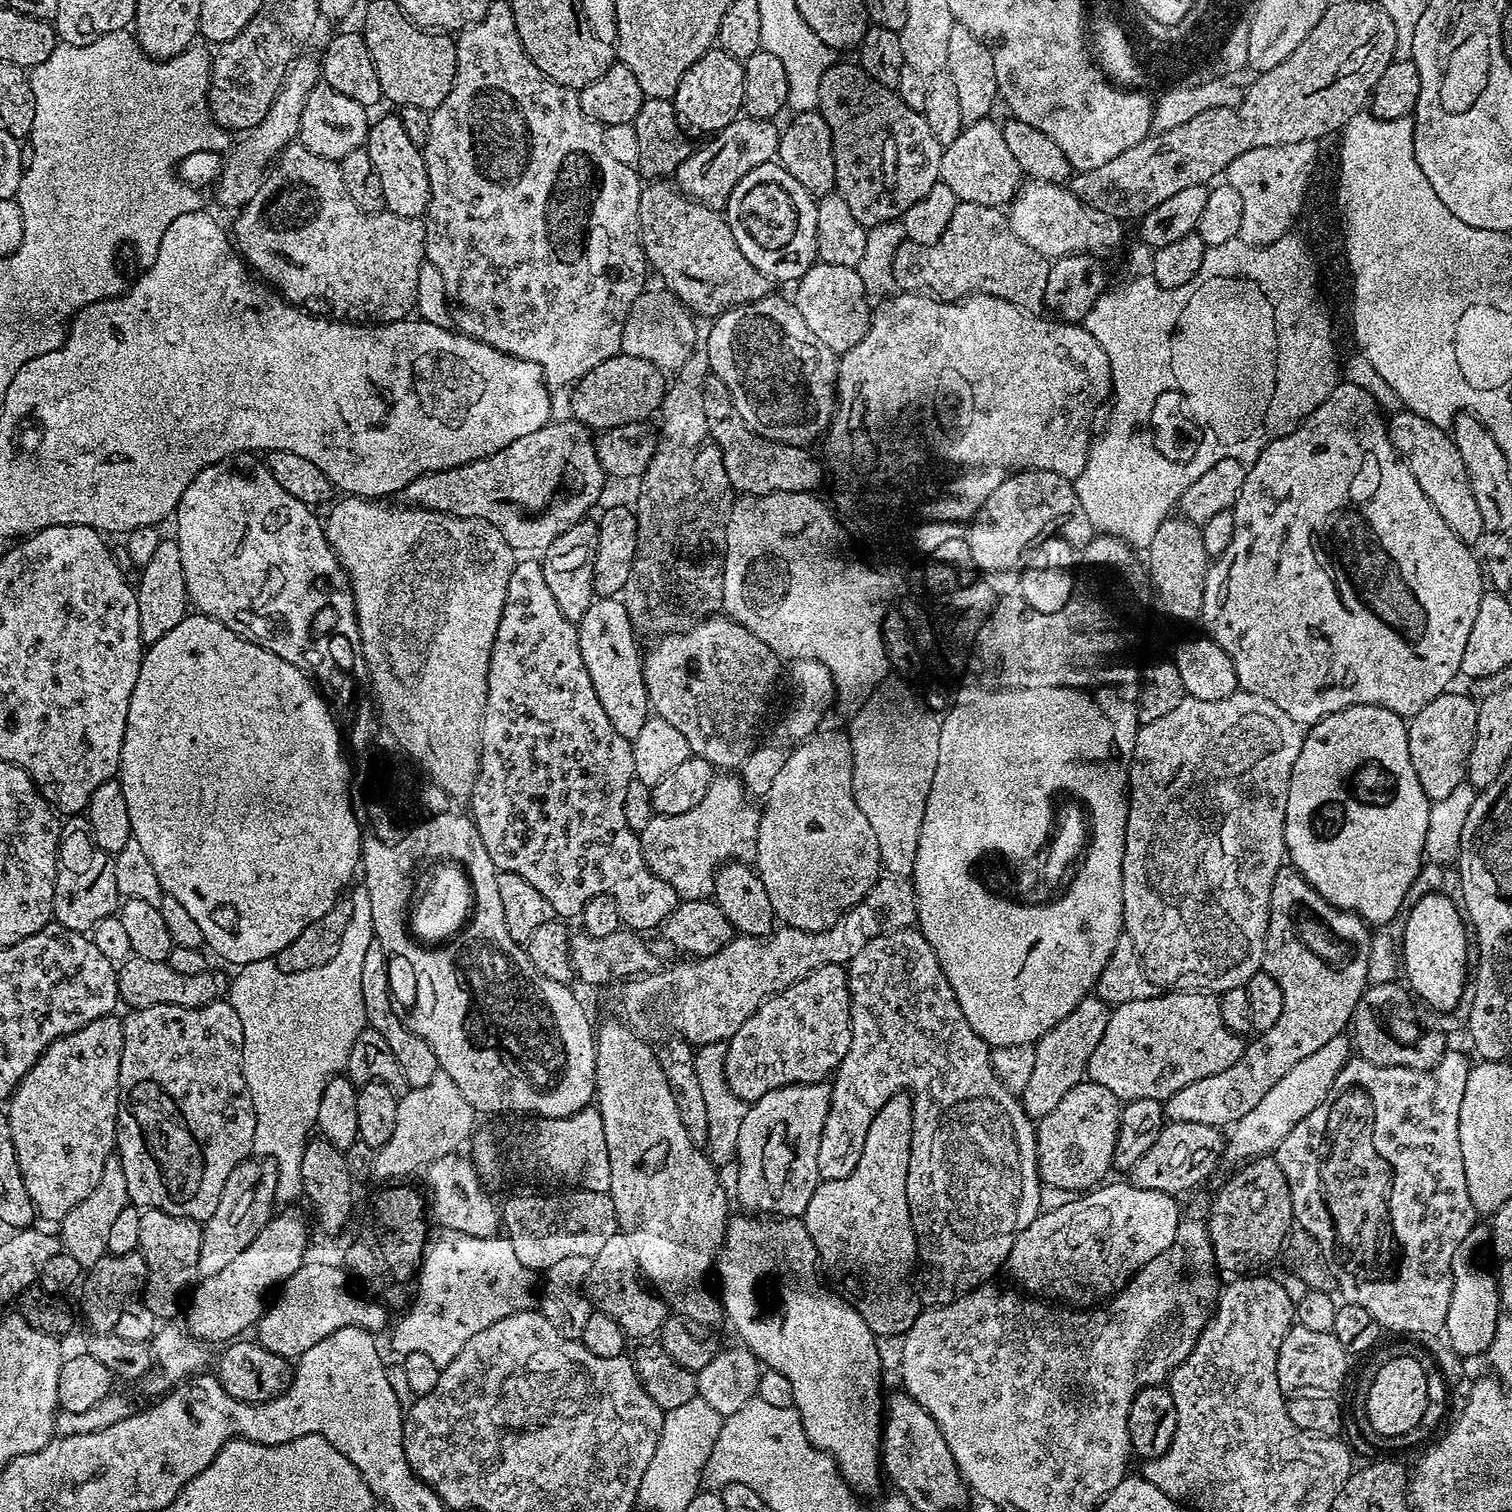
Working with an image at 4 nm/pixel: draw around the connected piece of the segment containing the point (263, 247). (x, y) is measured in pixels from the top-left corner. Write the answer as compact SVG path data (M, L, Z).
M299 142L289 144L276 157L264 179L260 181L255 191L249 195L246 203L235 213L235 216L236 221L233 222L232 228L230 227L230 239L240 259L244 261L245 265L257 277L260 275L262 279L269 280L281 292L277 293L287 303L294 305L294 307L299 308L302 312L308 313L309 316L319 316L333 322L375 326L377 324L392 324L395 320L403 320L413 311L416 302L418 270L420 269L420 265L425 263L426 260L424 255L423 219L417 218L411 220L410 218L402 218L387 210L381 210L375 214L364 212L344 193L342 174L340 173L340 166L337 161L315 156L312 152L306 151L304 145Z

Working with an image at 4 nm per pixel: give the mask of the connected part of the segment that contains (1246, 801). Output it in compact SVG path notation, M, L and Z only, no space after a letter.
M1238 690L1226 698L1218 698L1218 702L1202 702L1185 698L1174 706L1174 710L1169 710L1167 714L1162 714L1162 718L1154 718L1154 722L1140 724L1136 729L1136 738L1132 742L1130 749L1130 759L1126 764L1126 799L1128 801L1128 813L1124 823L1124 853L1122 854L1122 910L1124 911L1124 932L1134 942L1134 950L1140 959L1140 968L1144 971L1144 977L1158 990L1175 990L1177 992L1206 992L1209 994L1219 994L1226 990L1242 988L1248 983L1249 978L1255 972L1261 971L1264 963L1264 939L1268 929L1268 919L1270 918L1270 894L1274 886L1274 878L1280 871L1286 860L1286 849L1284 846L1284 815L1286 814L1286 798L1290 790L1290 778L1294 770L1294 762L1298 762L1300 747L1304 741L1301 725L1296 724L1274 702L1262 698L1256 694L1250 694L1243 690Z

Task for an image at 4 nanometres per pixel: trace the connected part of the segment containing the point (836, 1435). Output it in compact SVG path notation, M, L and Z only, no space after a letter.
M739 1214L727 1221L724 1229L724 1242L718 1249L718 1259L714 1265L715 1271L720 1271L720 1292L718 1300L722 1305L722 1312L728 1315L734 1331L740 1335L739 1343L748 1351L756 1355L757 1360L765 1369L782 1374L786 1382L790 1382L790 1390L794 1390L792 1403L796 1413L800 1415L802 1430L809 1443L819 1452L824 1452L836 1464L841 1479L861 1497L867 1498L882 1480L882 1461L880 1458L880 1437L882 1435L882 1396L880 1400L880 1352L876 1349L878 1338L866 1326L862 1314L853 1308L843 1296L837 1294L831 1287L826 1286L825 1281L818 1275L818 1261L816 1259L816 1247L806 1230L803 1219L800 1218L749 1218Z

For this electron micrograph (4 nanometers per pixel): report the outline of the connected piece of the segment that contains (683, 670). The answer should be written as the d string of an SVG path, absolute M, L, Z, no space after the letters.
M717 614L679 634L668 634L642 656L644 685L648 703L655 715L682 733L693 756L712 764L716 770L736 770L758 746L760 723L768 712L772 687L780 676L782 661L750 630L727 614Z

